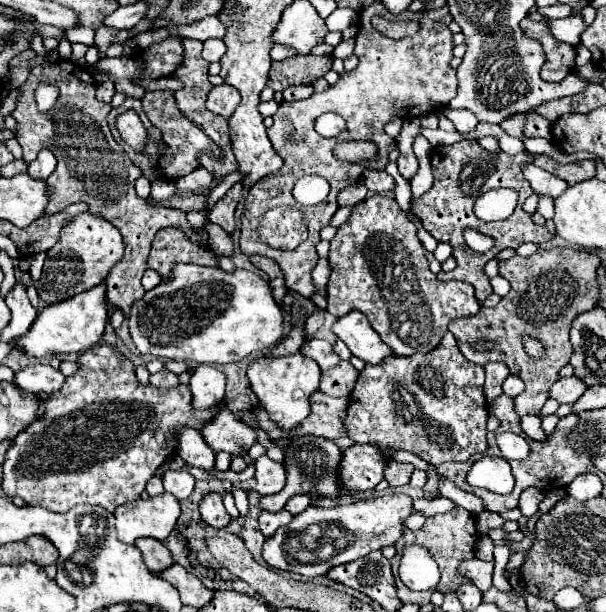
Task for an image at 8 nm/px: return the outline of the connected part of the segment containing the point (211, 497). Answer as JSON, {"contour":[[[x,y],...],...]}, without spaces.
{"contour":[[[207,494],[201,504],[199,504],[199,510],[201,510],[201,518],[205,524],[213,526],[213,528],[225,528],[229,526],[231,522],[231,516],[227,514],[225,506],[223,506],[223,500],[219,494]]]}

